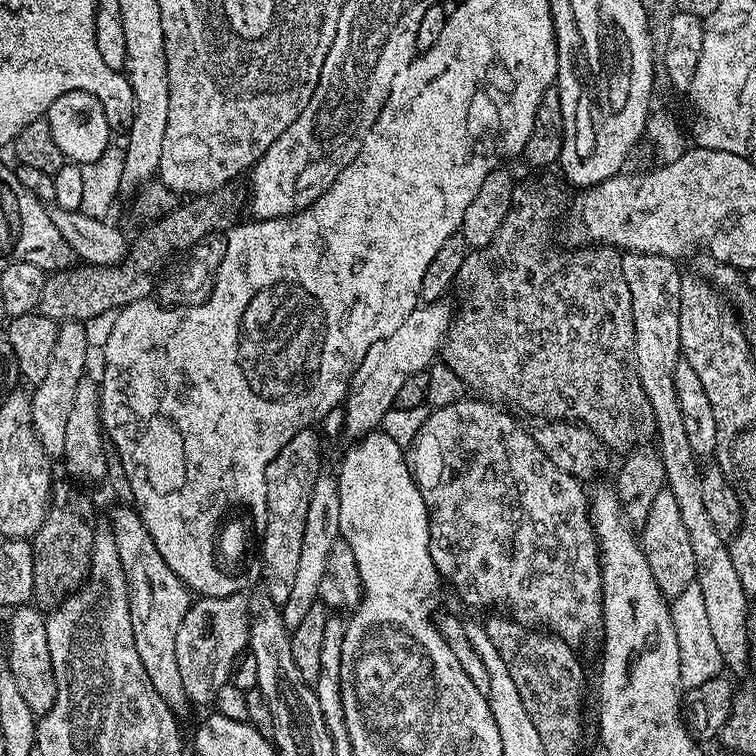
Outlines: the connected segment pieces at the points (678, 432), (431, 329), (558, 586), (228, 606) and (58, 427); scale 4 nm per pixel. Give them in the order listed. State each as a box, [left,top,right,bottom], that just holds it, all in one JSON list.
[[622,252,750,676],[342,302,453,437],[410,398,604,646],[174,594,250,705],[31,321,90,457]]

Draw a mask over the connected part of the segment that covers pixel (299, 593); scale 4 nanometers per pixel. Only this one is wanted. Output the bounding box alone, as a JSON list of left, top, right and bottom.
[279,474,340,630]

